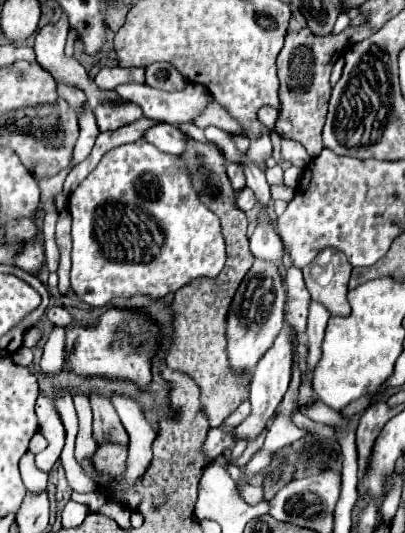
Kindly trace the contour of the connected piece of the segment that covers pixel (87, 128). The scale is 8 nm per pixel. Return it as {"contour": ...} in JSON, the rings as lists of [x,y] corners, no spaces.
{"contour":[[[87,102],[79,108],[77,114],[79,114],[77,118],[79,118],[81,136],[79,136],[77,144],[75,144],[75,154],[73,154],[73,162],[71,164],[79,164],[81,160],[85,160],[89,156],[89,152],[91,152],[91,148],[95,144],[95,138],[99,134],[97,124],[95,124],[95,116],[93,116],[93,108]]]}

